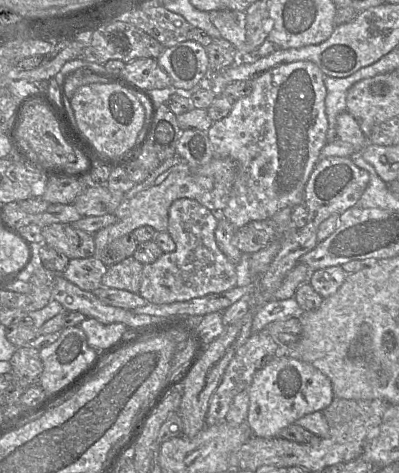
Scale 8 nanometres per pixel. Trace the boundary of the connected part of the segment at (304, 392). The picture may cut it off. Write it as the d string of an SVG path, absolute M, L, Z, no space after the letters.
M274 357L259 369L248 389L247 424L253 437L273 438L285 427L309 413L323 411L333 398L330 379L309 363L290 358Z

